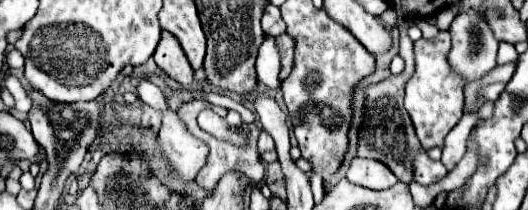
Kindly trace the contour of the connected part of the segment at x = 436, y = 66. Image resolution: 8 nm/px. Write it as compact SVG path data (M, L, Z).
M441 31L437 39L415 41L415 73L405 87L405 109L415 125L417 137L425 149L443 147L447 133L463 117L463 77L453 71L447 61L451 49L449 31Z

